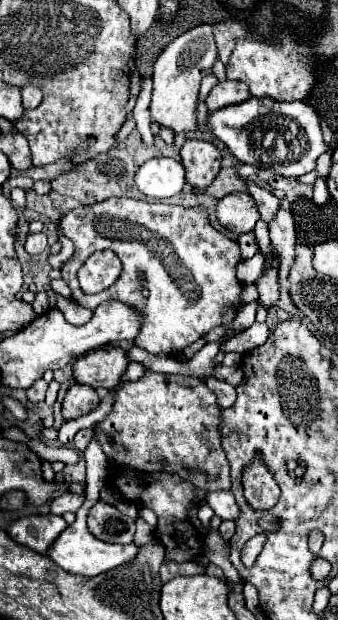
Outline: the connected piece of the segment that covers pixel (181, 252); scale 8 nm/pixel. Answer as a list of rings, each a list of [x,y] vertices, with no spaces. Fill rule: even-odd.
[[[110,197],[68,211],[60,217],[58,229],[76,247],[74,255],[60,269],[62,279],[72,291],[72,299],[90,311],[108,299],[126,301],[138,307],[144,313],[144,321],[134,345],[148,353],[178,355],[210,329],[230,323],[238,307],[242,307],[242,285],[236,279],[236,265],[242,259],[240,247],[236,241],[218,233],[200,207],[186,209],[170,203]],[[98,249],[112,249],[120,257],[124,265],[122,279],[102,293],[88,295],[80,289],[76,271]],[[140,271],[144,273],[144,287],[150,291],[148,299],[140,293]]]

